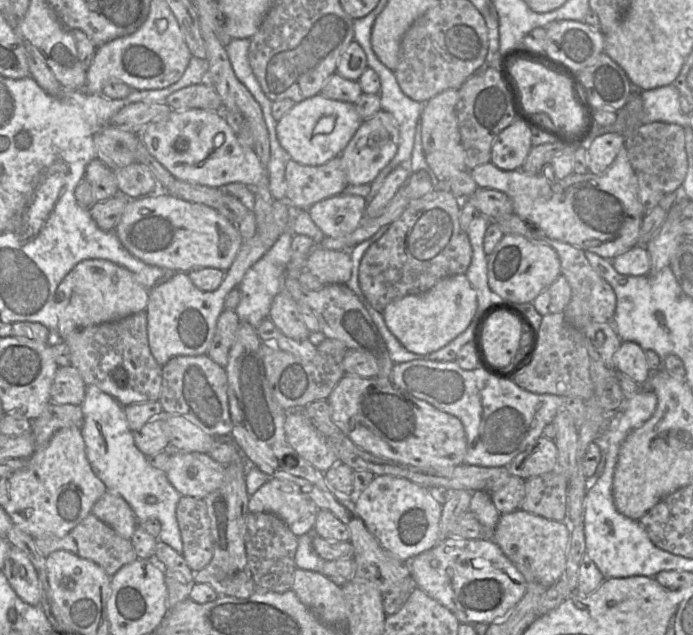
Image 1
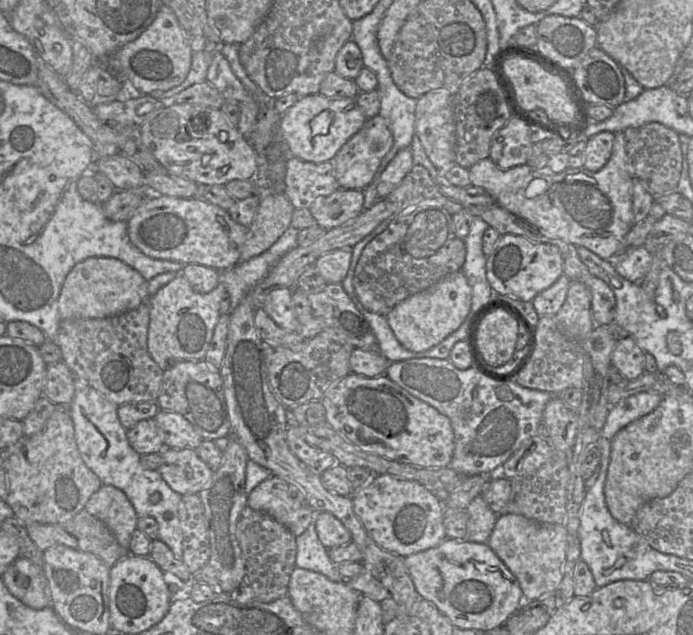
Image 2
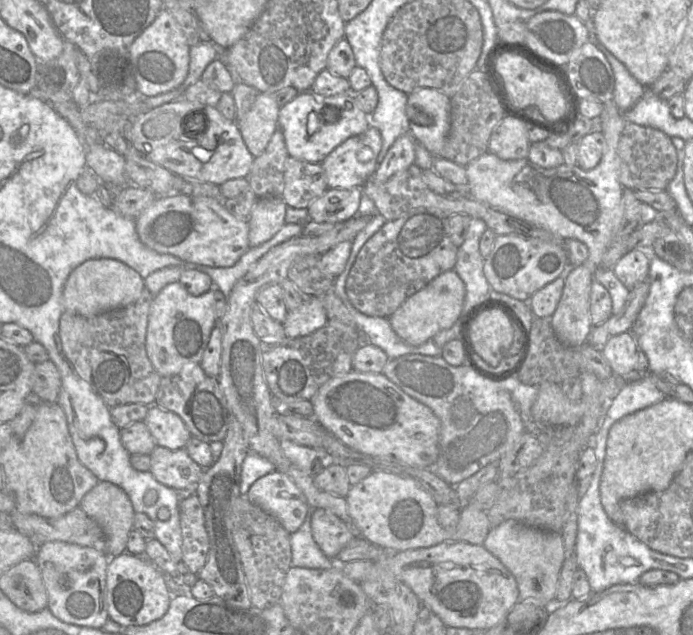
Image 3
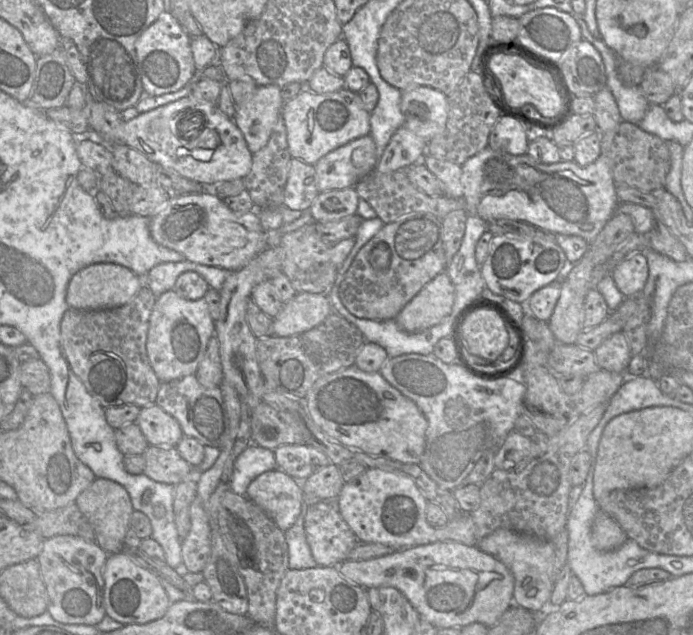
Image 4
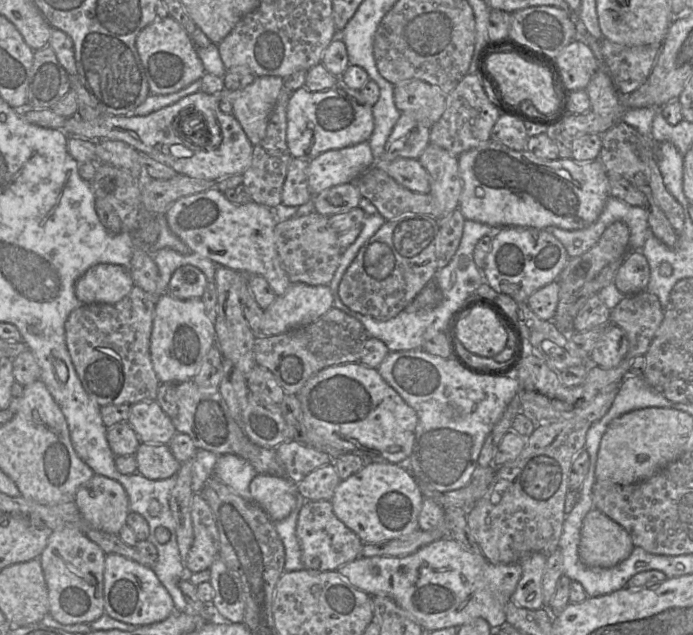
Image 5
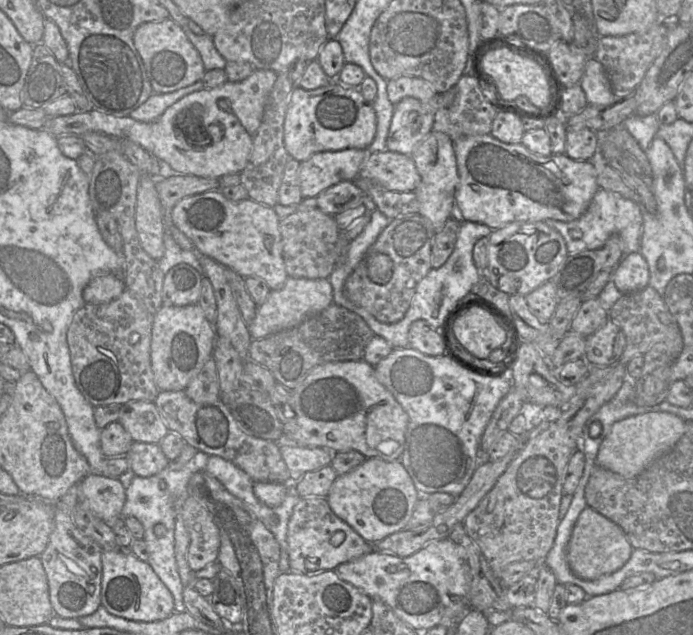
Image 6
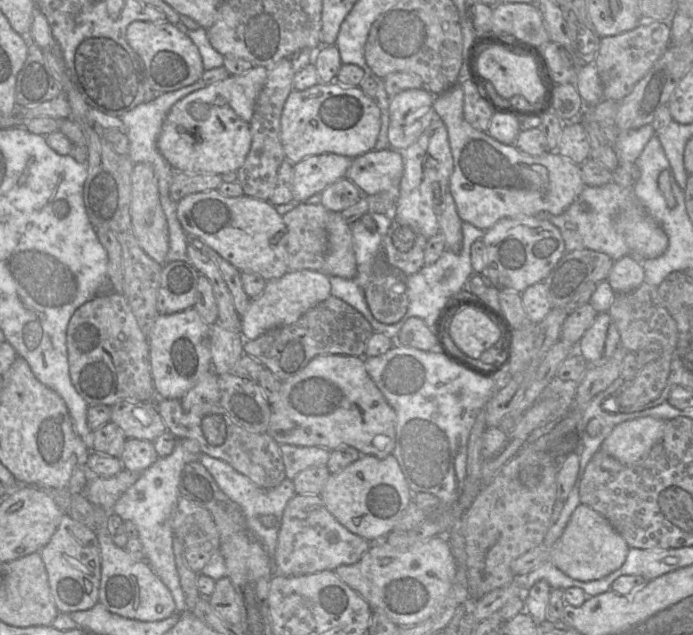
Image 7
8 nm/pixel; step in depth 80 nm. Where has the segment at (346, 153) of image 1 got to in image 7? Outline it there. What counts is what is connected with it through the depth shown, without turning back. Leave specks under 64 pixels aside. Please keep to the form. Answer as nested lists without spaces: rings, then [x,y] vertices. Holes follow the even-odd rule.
[[[326,153],[304,158],[293,166],[293,200],[304,202],[326,187],[345,178],[353,158]]]

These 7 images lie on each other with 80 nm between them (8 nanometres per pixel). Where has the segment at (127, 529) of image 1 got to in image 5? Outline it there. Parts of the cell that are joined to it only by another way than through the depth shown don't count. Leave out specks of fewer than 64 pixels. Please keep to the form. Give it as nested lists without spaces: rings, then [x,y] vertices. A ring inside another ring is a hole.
[[[94,474],[79,487],[74,501],[90,527],[110,534],[118,535],[130,512],[124,487],[99,474]]]

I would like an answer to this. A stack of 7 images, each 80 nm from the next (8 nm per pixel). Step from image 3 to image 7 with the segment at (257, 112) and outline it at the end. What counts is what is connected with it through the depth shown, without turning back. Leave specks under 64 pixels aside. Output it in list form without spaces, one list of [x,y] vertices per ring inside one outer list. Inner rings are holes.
[[[253,66],[241,75],[230,75],[223,81],[209,85],[208,91],[220,91],[227,104],[244,121],[250,123],[258,94],[268,76],[262,66]]]

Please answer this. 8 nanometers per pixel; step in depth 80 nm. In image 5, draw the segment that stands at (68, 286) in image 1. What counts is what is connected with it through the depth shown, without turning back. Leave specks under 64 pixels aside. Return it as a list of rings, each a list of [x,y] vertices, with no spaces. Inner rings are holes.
[[[98,264],[78,279],[75,295],[82,304],[115,304],[126,297],[133,287],[127,268]]]

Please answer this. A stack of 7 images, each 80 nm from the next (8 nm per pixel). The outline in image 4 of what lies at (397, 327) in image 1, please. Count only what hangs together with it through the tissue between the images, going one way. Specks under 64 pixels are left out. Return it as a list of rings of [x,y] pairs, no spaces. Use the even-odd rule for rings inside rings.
[[[446,271],[428,282],[395,317],[408,333],[417,333],[439,324],[451,311],[455,288]]]

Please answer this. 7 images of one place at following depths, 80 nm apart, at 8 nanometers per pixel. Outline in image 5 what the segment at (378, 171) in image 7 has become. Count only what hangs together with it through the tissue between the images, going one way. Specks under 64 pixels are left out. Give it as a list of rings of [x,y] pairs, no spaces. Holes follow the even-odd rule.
[[[377,159],[375,165],[409,190],[422,194],[430,193],[430,176],[418,159]]]

